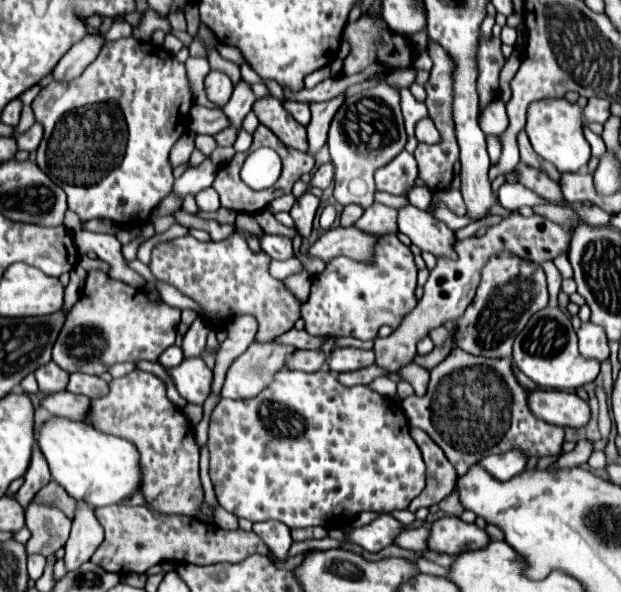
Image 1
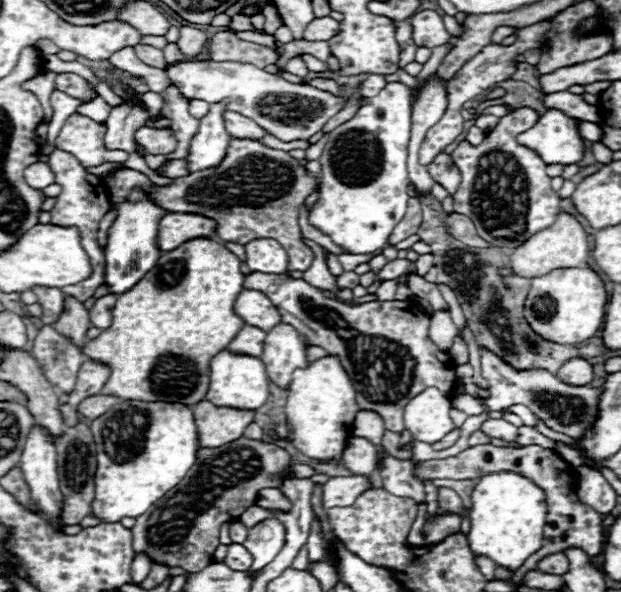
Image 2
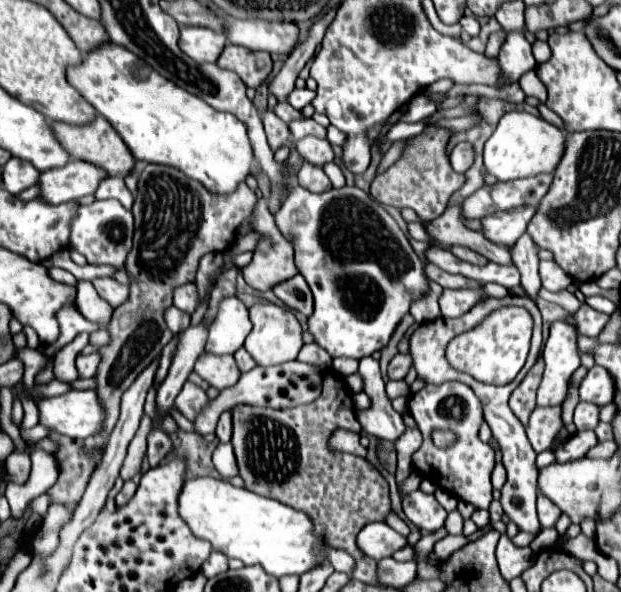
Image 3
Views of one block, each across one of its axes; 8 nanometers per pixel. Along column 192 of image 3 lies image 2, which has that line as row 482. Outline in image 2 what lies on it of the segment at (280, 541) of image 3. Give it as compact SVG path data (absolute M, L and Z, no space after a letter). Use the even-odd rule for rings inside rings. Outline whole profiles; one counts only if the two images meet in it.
M496 472L480 478L472 492L468 544L474 554L488 556L498 566L518 570L528 556L540 550L546 526L546 494L532 480L516 472Z

